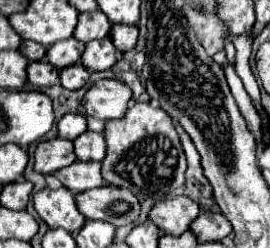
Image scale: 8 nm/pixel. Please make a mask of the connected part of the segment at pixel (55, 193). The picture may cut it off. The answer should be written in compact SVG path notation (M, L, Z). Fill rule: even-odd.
M44 188L34 194L34 208L38 216L46 224L60 224L60 226L50 226L50 228L64 228L68 232L78 232L84 226L84 216L80 216L74 194L68 188L58 188L50 190Z

